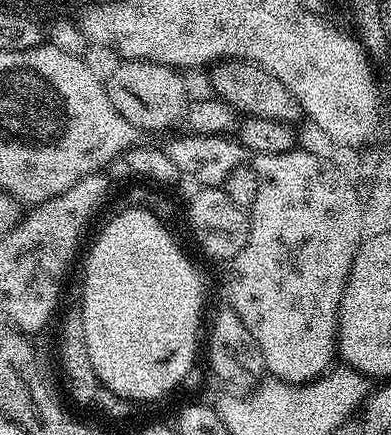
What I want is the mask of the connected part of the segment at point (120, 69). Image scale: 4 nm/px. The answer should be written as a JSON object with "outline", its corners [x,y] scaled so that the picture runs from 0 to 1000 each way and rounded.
{"outline":[[[315,138],[284,163],[271,186],[276,228],[286,228],[286,246],[327,274],[355,301],[371,297],[425,297],[432,287],[453,290],[463,280],[481,239],[476,223],[476,186],[458,161],[435,149],[412,149],[386,140]]]}

